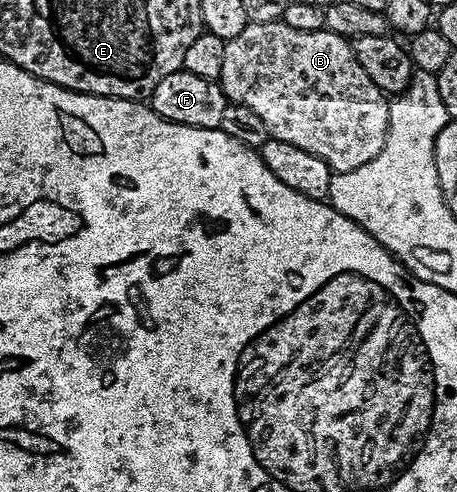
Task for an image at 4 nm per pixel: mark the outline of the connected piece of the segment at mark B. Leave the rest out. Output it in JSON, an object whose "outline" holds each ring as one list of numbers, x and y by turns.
{"outline":[[284,19,271,23,251,21,239,35,225,43,219,84,232,104,251,107,251,111,263,119,270,137,283,139,283,143,291,143,302,151,311,151,311,155,319,155,334,173,355,171,355,167,371,163,371,159,383,151,389,130,386,94,375,87,367,71,359,67,352,44,330,29,295,31,295,27,287,27]]}

